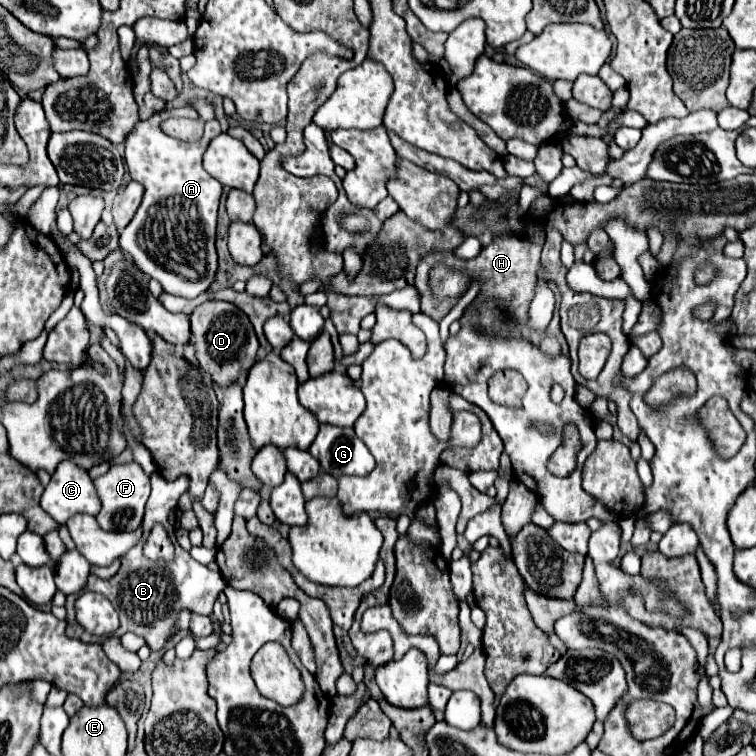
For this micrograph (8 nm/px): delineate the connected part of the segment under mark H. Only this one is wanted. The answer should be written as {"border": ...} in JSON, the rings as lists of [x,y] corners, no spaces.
{"border":[[[502,235],[502,237],[496,237],[490,245],[482,247],[478,257],[468,259],[468,261],[458,259],[452,251],[430,251],[418,263],[416,277],[414,277],[414,283],[412,283],[422,297],[422,313],[430,315],[434,321],[440,321],[456,305],[456,301],[450,301],[450,305],[438,305],[438,309],[434,309],[434,305],[430,305],[430,289],[426,285],[428,271],[434,267],[434,263],[446,263],[446,265],[454,265],[456,269],[466,269],[472,275],[472,279],[484,277],[482,293],[486,293],[486,297],[494,297],[494,299],[502,301],[510,315],[524,321],[524,317],[528,315],[528,305],[534,297],[534,287],[536,287],[536,279],[538,279],[538,269],[540,269],[540,249],[542,249],[540,245],[526,243],[518,237],[504,237]]]}

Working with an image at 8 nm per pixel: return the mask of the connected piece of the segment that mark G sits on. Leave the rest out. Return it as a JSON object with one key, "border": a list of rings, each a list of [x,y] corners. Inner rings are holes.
{"border":[[[320,425],[320,433],[316,435],[314,443],[308,449],[318,461],[320,467],[330,473],[332,477],[340,475],[366,475],[374,469],[374,457],[366,449],[364,441],[356,437],[352,427],[336,427],[336,425]]]}

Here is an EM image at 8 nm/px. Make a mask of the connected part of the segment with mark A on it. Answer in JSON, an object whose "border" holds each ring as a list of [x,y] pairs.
{"border":[[[192,107],[166,109],[152,115],[138,125],[126,137],[126,167],[134,181],[144,185],[144,199],[120,235],[120,247],[132,255],[134,263],[148,277],[160,281],[166,293],[194,299],[204,293],[216,279],[218,255],[216,255],[216,213],[222,195],[222,185],[210,177],[202,167],[202,155],[208,143],[220,135],[220,123],[216,119],[206,121],[204,135],[194,141],[180,141],[168,137],[160,125],[168,117],[198,119]]]}

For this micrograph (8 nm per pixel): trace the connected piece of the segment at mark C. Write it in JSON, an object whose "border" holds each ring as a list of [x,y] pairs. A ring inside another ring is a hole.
{"border":[[[70,461],[58,465],[42,493],[40,505],[56,523],[66,523],[76,513],[98,515],[100,511],[100,499],[92,479],[82,467]]]}

